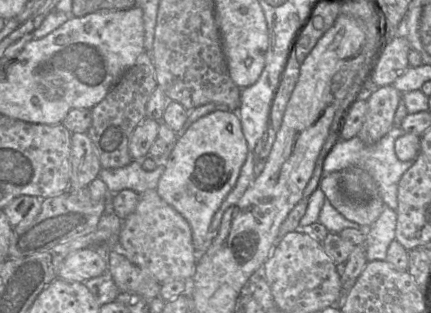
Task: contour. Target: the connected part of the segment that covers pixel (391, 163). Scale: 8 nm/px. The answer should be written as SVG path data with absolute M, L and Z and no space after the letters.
M392 126L386 135L374 144L365 144L358 136L349 140L339 140L323 162L323 175L334 171L342 171L350 167L358 167L368 172L378 186L378 194L384 204L397 210L398 207L398 184L403 174L414 164L415 160L400 161L395 153L394 144L397 138L406 132L400 126Z

